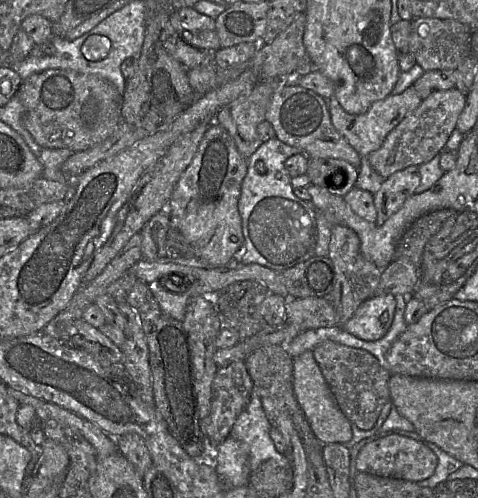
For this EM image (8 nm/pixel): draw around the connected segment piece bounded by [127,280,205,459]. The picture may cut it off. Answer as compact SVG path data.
M137 280L127 294L127 303L135 309L142 324L152 372L155 407L167 424L170 434L193 459L205 449L205 436L201 429L200 410L194 382L192 344L181 321L165 315L147 283Z

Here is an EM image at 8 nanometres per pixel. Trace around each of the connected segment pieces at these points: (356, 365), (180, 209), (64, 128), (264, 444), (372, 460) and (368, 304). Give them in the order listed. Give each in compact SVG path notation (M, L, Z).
M330 340L319 343L313 355L339 408L351 424L361 430L372 429L383 406L390 401L388 381L391 373L371 353Z
M213 122L166 206L170 227L180 232L189 245L191 255L211 267L227 266L244 244L238 202L247 168L247 160L239 153L231 135Z
M49 69L23 80L16 95L24 107L23 126L43 148L67 148L73 153L87 150L104 141L122 122L122 93L95 75Z
M254 386L246 407L237 417L230 432L232 438L248 445L251 472L269 459L275 460L282 466L291 465L290 460L276 449L270 435L271 427L263 409L261 397Z
M398 434L388 435L365 445L356 458L356 469L386 478L420 482L431 477L438 465L436 454L425 444Z
M393 294L370 297L341 327L362 340L376 341L390 329L395 310L396 299Z

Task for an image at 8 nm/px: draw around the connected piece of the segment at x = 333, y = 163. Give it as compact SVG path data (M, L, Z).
M308 158L306 175L310 178L311 184L344 197L355 187L358 169L342 159Z

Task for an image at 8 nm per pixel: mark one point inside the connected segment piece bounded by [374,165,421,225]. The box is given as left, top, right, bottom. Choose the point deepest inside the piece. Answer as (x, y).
(397, 188)

